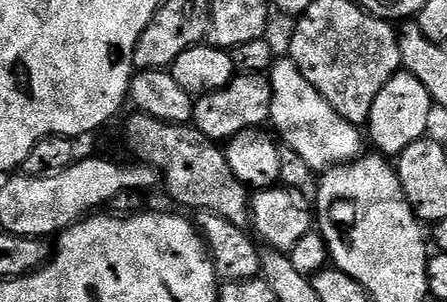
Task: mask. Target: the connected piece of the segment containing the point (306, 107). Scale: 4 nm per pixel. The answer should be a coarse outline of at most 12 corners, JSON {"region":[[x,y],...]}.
{"region":[[275,60],[270,121],[315,171],[363,152],[294,61]]}

